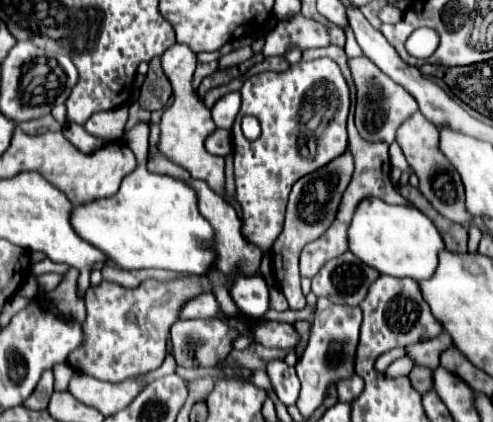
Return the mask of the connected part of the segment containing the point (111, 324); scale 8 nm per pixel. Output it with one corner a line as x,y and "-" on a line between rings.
206,276
174,280
168,284
160,284
158,280
144,280
136,288
124,288
106,280
102,280
98,286
90,286
84,298
84,342
70,352
70,368
110,384
118,384
156,370
164,362
166,338
170,326
178,320
180,304
200,292
210,292

